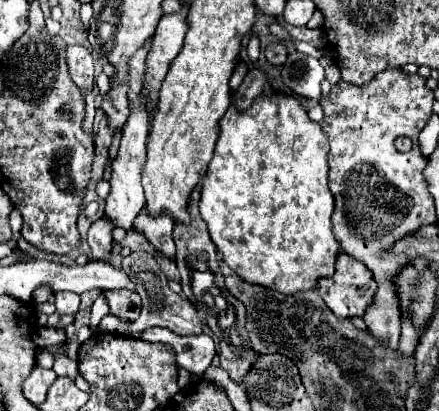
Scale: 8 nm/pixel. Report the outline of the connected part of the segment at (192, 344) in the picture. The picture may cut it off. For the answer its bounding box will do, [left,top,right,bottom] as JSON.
[140,327,216,377]

